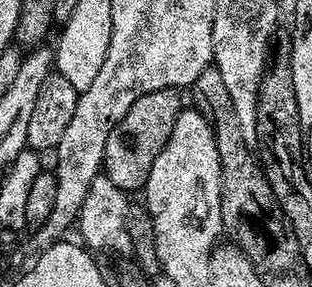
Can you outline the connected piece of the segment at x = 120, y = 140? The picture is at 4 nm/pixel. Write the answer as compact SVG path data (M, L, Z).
M153 91L140 97L124 118L118 123L116 133L107 139L106 154L109 155L110 170L104 175L113 185L121 190L130 190L141 183L142 175L147 175L152 169L157 155L166 148L168 137L172 135L172 125L176 123L178 112L184 107L184 103L178 100L179 92Z

